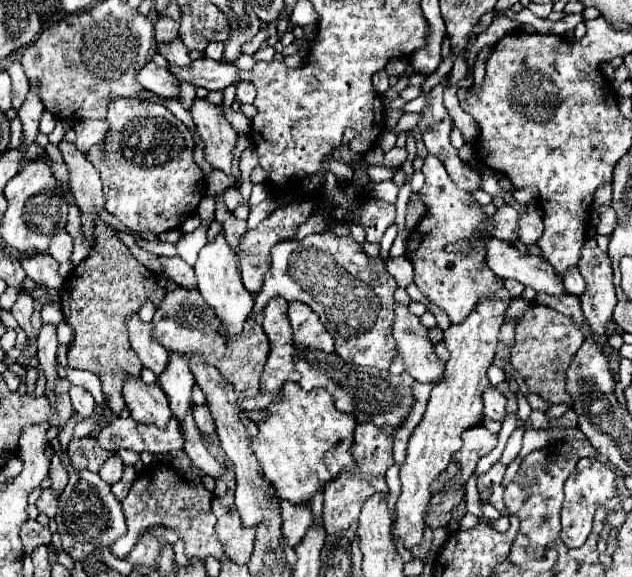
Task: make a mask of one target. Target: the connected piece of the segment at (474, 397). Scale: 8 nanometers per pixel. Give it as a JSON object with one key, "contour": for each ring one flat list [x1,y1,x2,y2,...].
{"contour":[[501,288,495,294,481,298,471,310,471,314,461,324,451,324,445,330,443,344,451,352,447,364,445,364,445,376,439,384,433,386,425,416,421,424,415,428,415,432,409,438,407,448,407,460,401,466,401,496,395,504,397,516,393,524,395,538,401,538,407,548,413,548,423,538,425,528,425,510,431,500,431,482,439,478,439,474,449,466,451,456,461,450,463,440,461,434,469,426,475,426,483,420,483,392,491,386,487,378,487,370,493,362,495,348,499,342,499,328,505,320,505,310,509,308,511,294]]}

